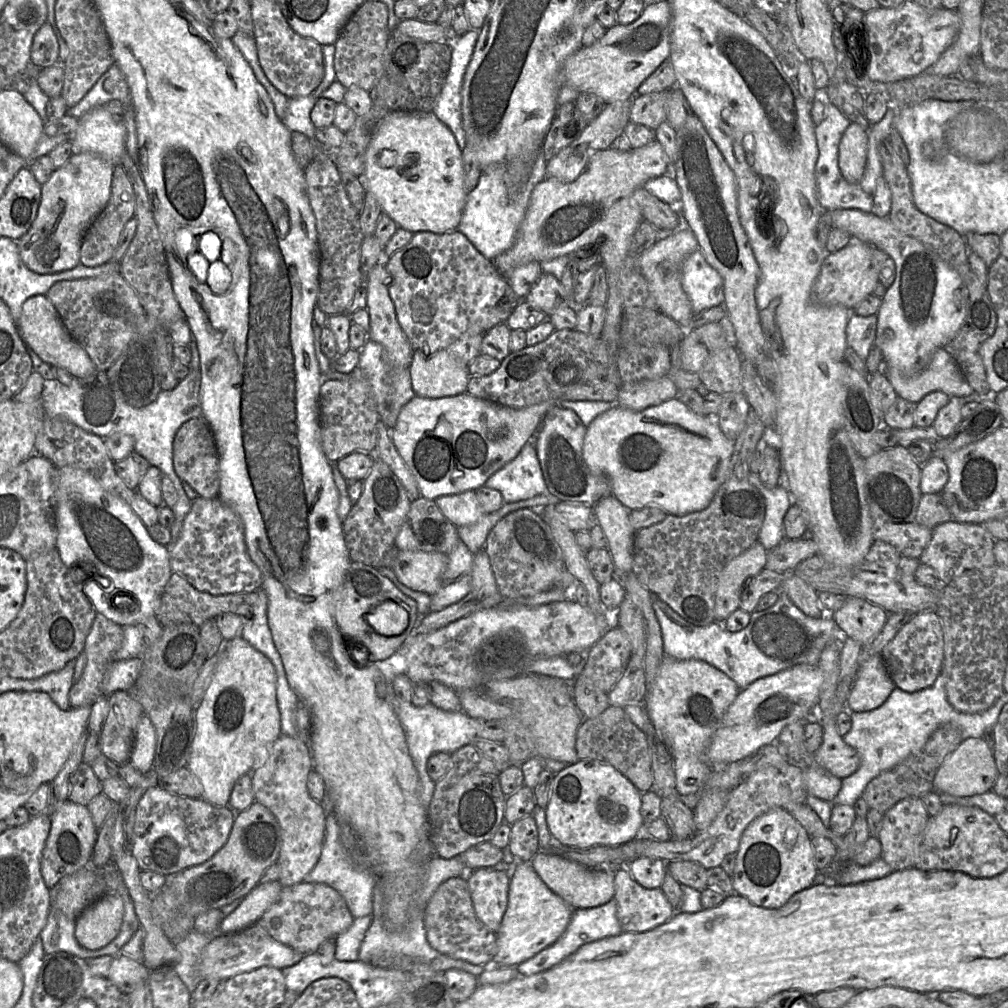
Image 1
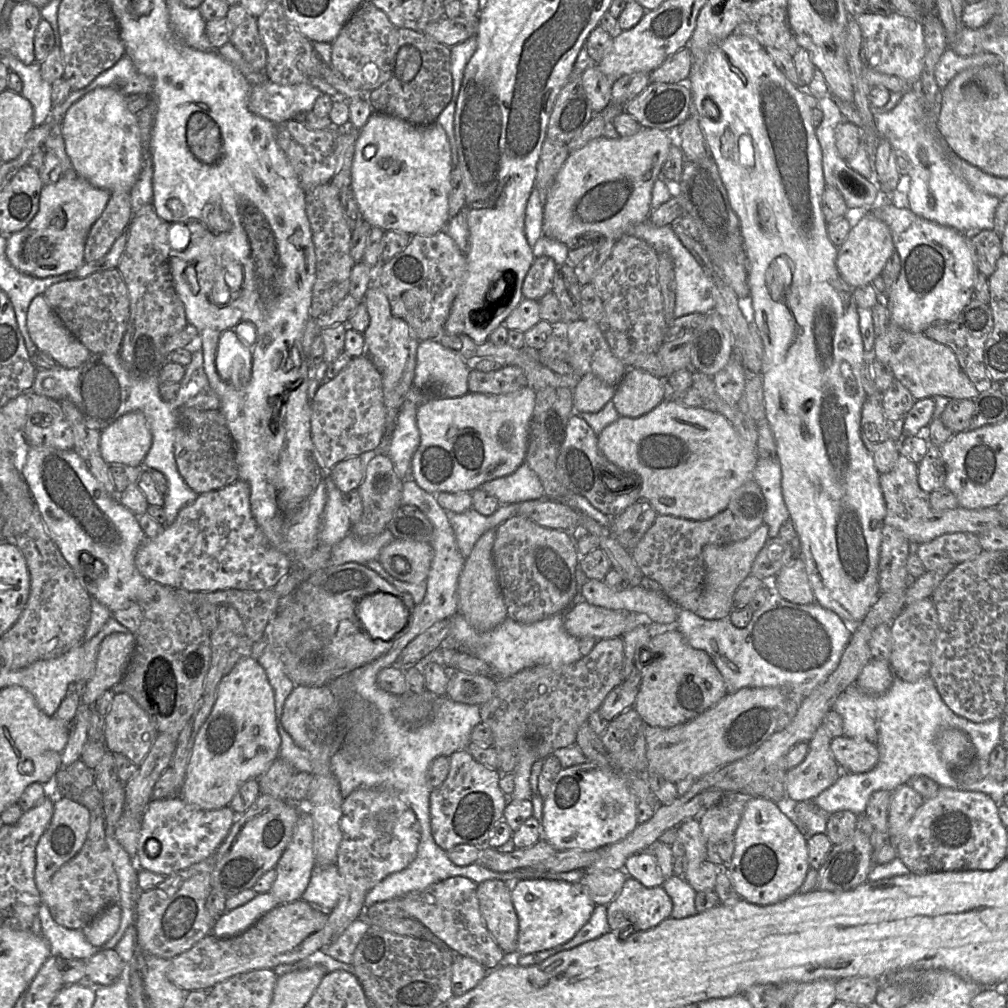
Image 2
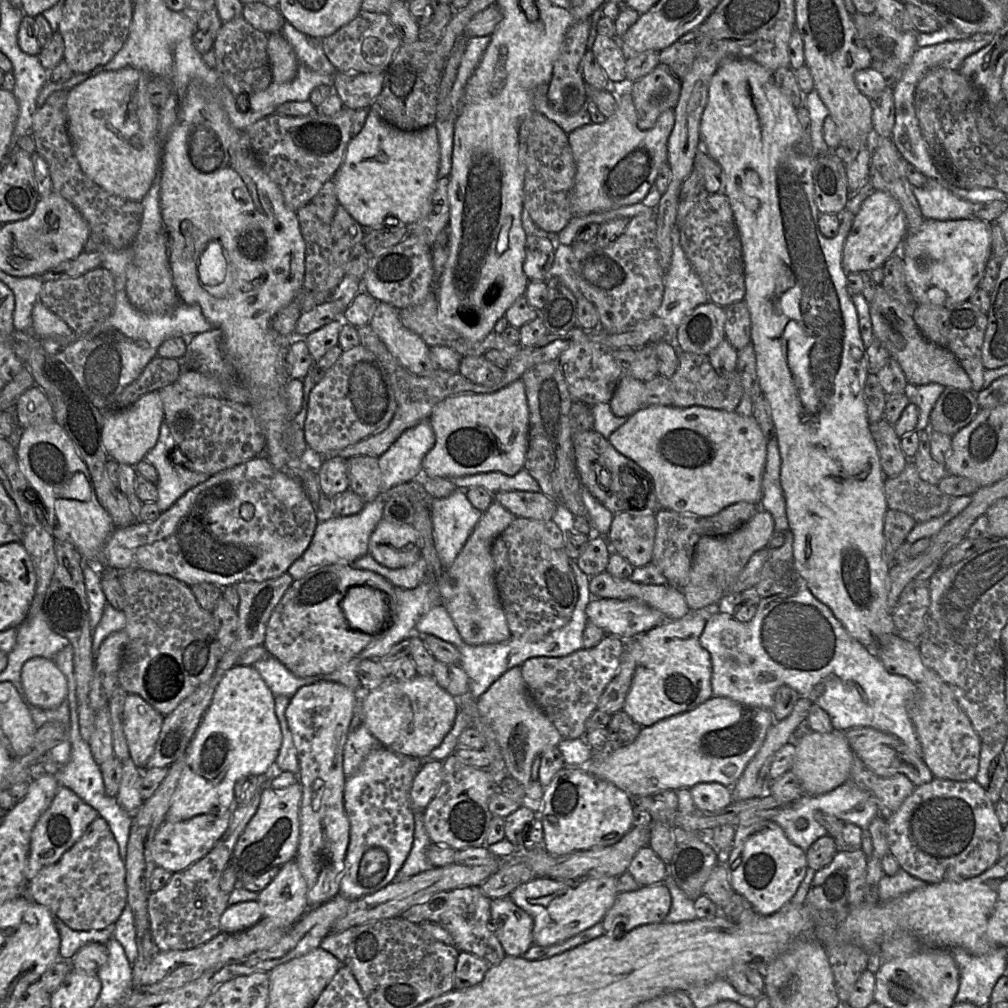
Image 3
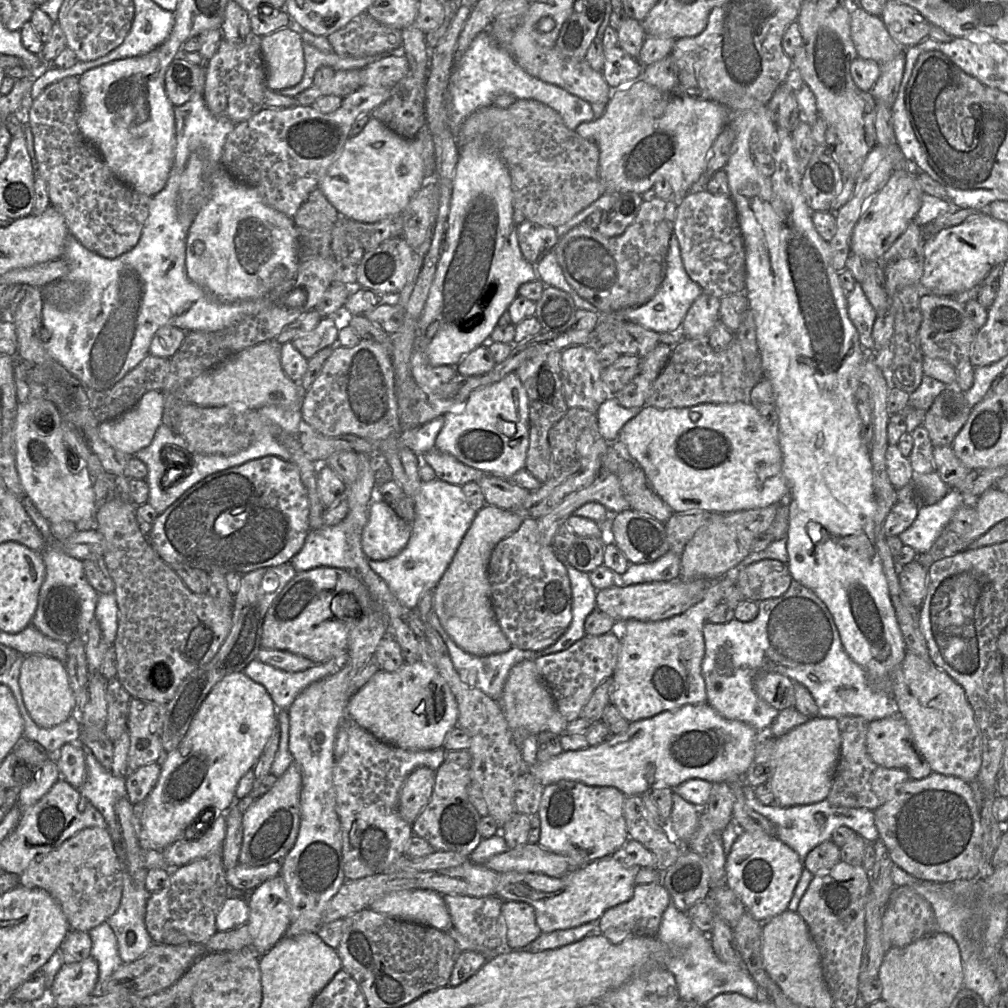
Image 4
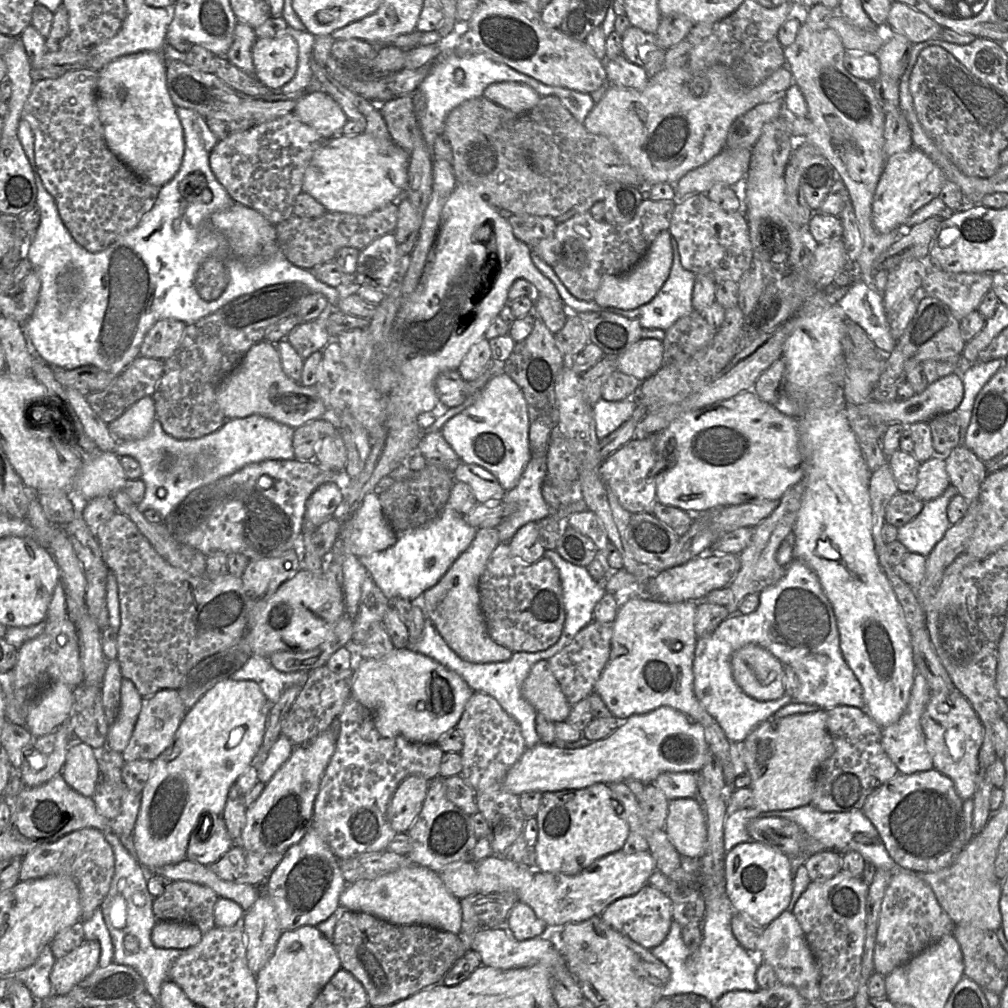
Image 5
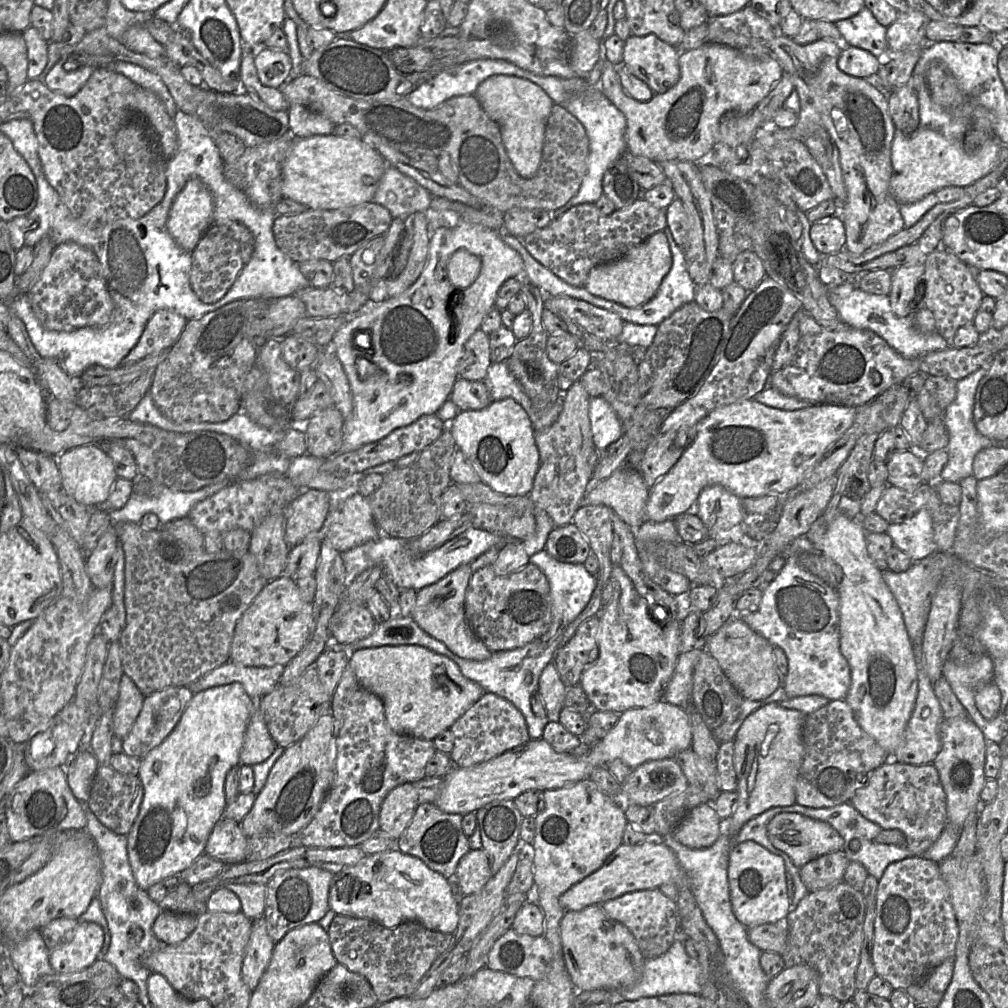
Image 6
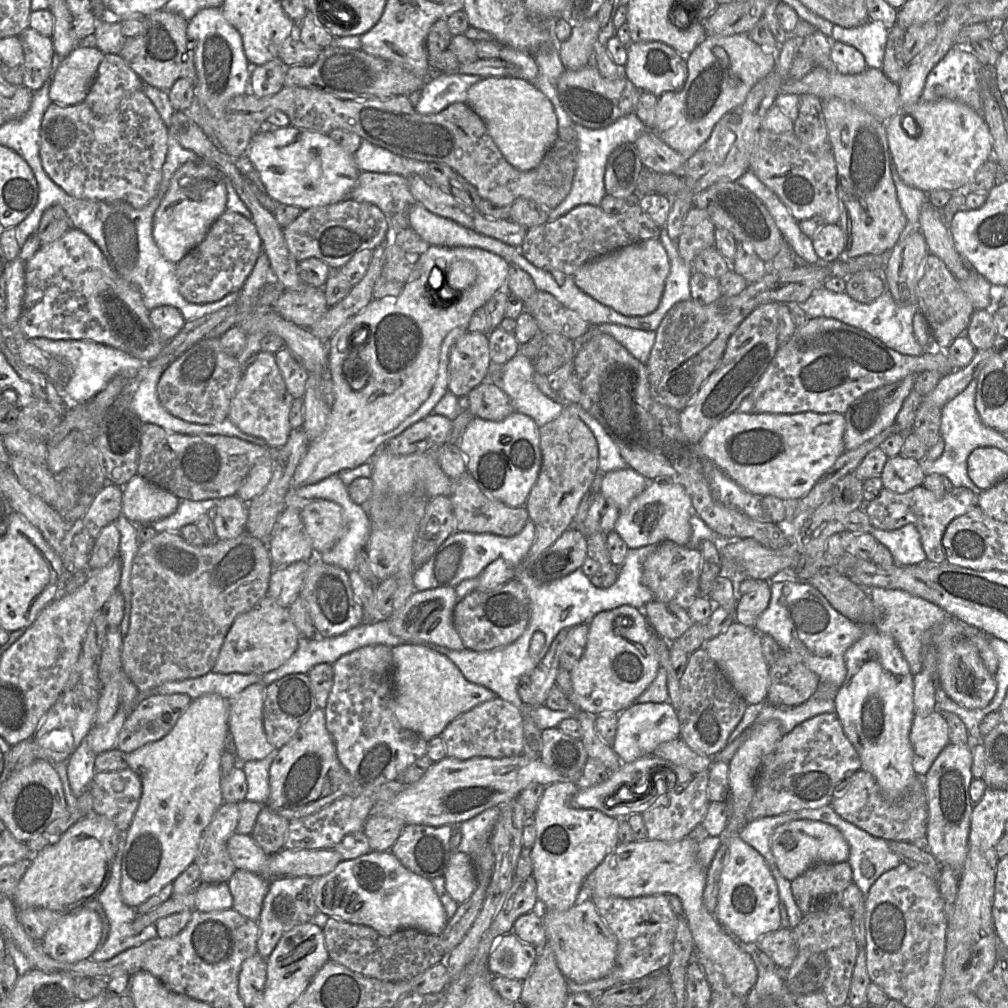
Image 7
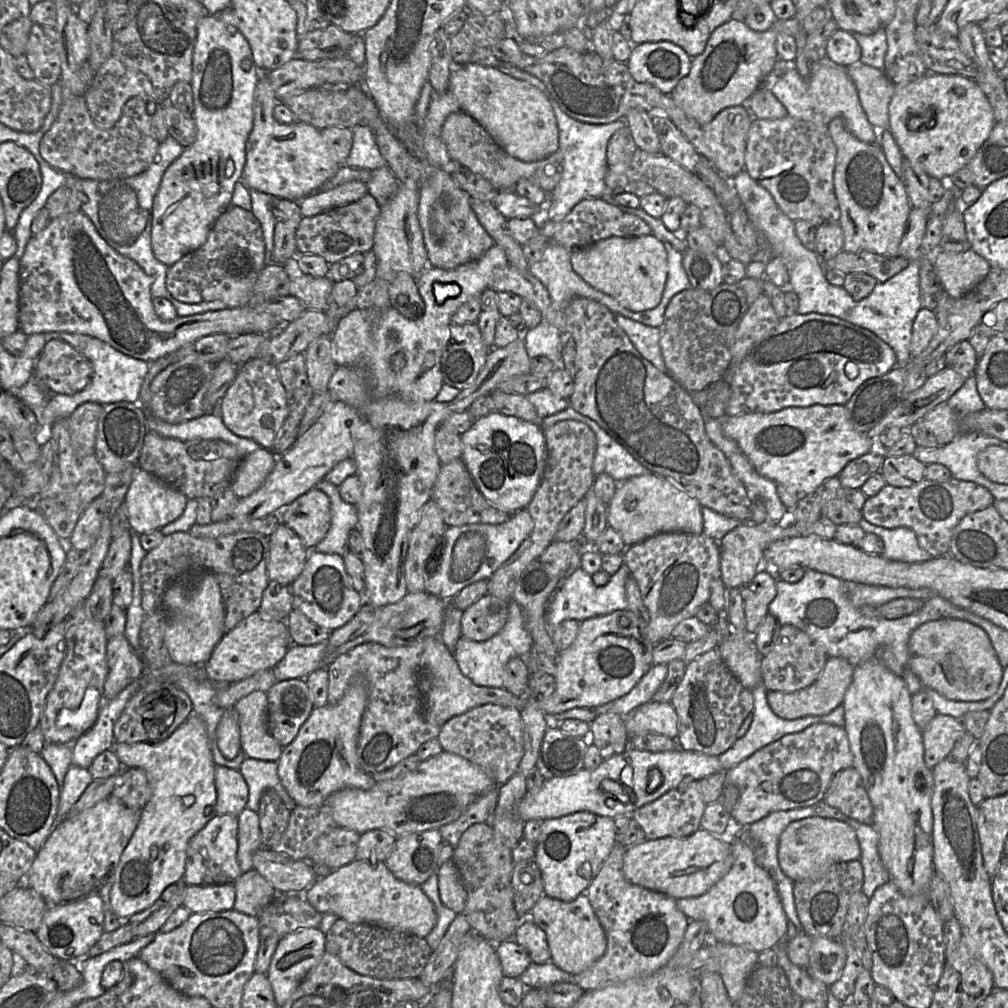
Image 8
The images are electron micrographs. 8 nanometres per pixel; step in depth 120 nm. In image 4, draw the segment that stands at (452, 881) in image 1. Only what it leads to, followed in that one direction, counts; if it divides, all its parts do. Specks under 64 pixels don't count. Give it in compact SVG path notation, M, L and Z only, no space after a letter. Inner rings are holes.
M443 895L444 902L451 916L453 928L471 941L478 952L486 957L505 949L505 938L501 906L503 900L498 896L472 897L463 895Z

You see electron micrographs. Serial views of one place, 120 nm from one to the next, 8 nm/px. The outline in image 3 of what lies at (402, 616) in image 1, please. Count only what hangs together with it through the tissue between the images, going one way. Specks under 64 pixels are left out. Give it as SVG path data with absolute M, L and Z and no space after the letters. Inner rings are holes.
M352 587L342 601L342 608L352 626L366 633L381 636L392 623L387 619L389 610L393 609L392 600L387 602L378 588Z

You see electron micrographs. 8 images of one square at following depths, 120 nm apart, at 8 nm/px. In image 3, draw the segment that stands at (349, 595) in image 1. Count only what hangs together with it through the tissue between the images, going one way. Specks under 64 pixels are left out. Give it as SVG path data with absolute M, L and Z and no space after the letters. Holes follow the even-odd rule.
M353 564L323 566L294 580L268 621L263 644L268 654L298 677L329 674L358 657L380 636L354 628L345 616L342 601L347 592L357 586L380 589L385 599L387 593L395 606L396 587L380 574L358 569Z

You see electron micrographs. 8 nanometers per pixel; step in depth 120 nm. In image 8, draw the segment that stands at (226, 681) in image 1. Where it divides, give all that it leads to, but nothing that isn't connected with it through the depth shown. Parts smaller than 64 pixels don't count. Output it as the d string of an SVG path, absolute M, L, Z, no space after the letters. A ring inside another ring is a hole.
M191 714L172 735L160 742L116 743L112 749L123 768L145 770L151 797L141 810L138 825L125 847L113 877L110 903L116 915L127 920L150 907L170 884L182 881L185 874L186 850L189 840L213 818L217 802L215 763L203 720Z

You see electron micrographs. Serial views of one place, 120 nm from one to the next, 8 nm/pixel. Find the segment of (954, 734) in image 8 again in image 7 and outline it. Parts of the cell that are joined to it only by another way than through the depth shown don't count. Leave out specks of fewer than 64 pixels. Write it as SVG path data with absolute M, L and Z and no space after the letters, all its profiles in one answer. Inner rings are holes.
M935 710L926 716L915 715L909 738L913 747L913 769L919 777L923 777L939 753L950 743L948 723L942 712Z

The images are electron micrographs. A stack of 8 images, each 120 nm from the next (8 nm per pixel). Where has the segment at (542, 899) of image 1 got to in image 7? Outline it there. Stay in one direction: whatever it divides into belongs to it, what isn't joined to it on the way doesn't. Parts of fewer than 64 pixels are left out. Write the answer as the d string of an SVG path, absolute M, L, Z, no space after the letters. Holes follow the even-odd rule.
M689 836L677 841L644 839L619 843L586 877L581 898L632 898L653 894L675 894L683 906L696 949L717 965L727 986L738 997L745 997L757 980L756 965L750 954L734 941L714 914L705 908L703 892L707 869L697 859L698 842ZM464 852L451 853L443 876L447 892L458 904L467 901L478 886L473 859Z

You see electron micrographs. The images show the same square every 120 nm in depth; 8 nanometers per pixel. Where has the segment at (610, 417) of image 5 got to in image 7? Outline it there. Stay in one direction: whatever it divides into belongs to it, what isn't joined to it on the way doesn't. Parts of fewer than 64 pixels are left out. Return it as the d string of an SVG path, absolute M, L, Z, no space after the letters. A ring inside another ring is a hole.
M568 403L564 408L575 412L593 432L598 444L598 471L604 474L627 466L620 451L597 419L585 411L579 404Z

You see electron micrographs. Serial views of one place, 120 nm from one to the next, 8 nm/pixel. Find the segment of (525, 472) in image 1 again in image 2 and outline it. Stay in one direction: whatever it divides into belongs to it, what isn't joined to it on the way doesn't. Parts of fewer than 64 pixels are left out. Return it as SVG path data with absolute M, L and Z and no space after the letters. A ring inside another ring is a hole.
M526 462L511 474L489 480L479 488L495 496L500 504L520 503L545 497L539 477Z

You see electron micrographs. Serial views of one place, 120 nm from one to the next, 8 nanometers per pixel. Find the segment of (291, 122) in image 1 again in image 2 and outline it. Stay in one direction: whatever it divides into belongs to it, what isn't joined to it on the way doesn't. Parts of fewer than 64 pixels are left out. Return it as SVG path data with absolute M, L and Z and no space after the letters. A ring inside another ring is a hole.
M272 81L259 82L252 84L248 108L252 113L278 124L312 111L321 93L309 82L287 86Z

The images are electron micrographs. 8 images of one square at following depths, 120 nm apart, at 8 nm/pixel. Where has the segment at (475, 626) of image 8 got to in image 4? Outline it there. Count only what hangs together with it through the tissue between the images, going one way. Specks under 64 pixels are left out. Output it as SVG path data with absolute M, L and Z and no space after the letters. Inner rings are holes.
M524 519L516 532L494 547L488 577L496 618L512 646L540 651L554 644L568 628L572 619L570 579L552 545L541 543L537 519Z

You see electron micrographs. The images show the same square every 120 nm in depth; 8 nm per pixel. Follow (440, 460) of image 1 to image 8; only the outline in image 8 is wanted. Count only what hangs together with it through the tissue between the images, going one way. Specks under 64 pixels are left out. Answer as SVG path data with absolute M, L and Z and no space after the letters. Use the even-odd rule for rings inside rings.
M494 411L476 419L471 428L460 436L461 459L484 498L497 509L509 514L526 509L539 486L546 463L547 449L541 427L538 424Z

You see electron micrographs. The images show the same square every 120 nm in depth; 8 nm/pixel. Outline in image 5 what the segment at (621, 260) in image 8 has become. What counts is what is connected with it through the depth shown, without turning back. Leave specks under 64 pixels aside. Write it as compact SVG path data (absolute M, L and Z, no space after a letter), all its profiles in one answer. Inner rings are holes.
M668 230L660 232L653 240L645 255L627 273L606 276L595 294L594 302L602 307L633 310L649 303L667 281L672 267L673 253Z

